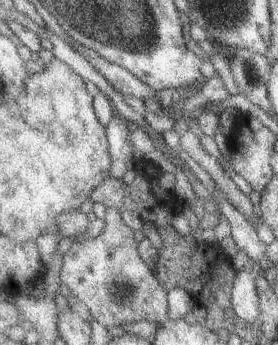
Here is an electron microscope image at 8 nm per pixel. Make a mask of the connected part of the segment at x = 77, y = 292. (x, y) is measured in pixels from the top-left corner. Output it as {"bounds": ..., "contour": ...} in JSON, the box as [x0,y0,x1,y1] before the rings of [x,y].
{"bounds":[60,206,169,328],"contour":[[[110,206],[105,214],[103,231],[97,237],[75,242],[63,256],[60,283],[108,328],[140,321],[165,323],[169,319],[168,290],[141,257],[134,229],[124,222],[123,212]]]}

